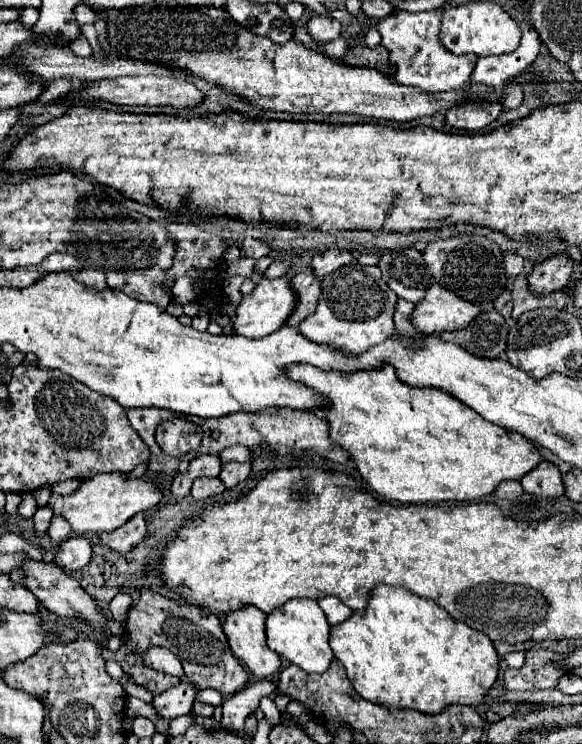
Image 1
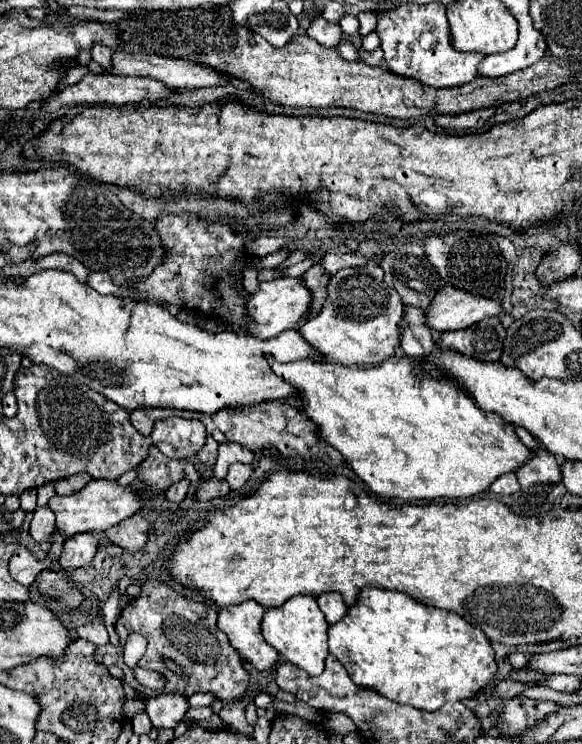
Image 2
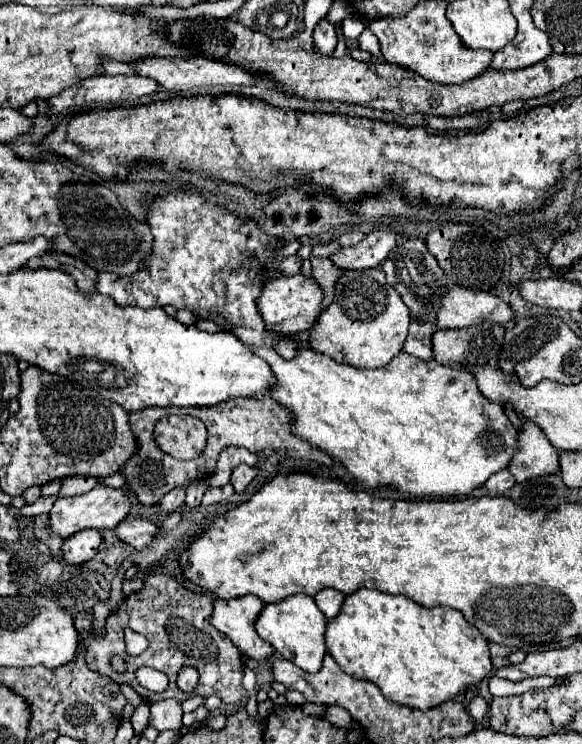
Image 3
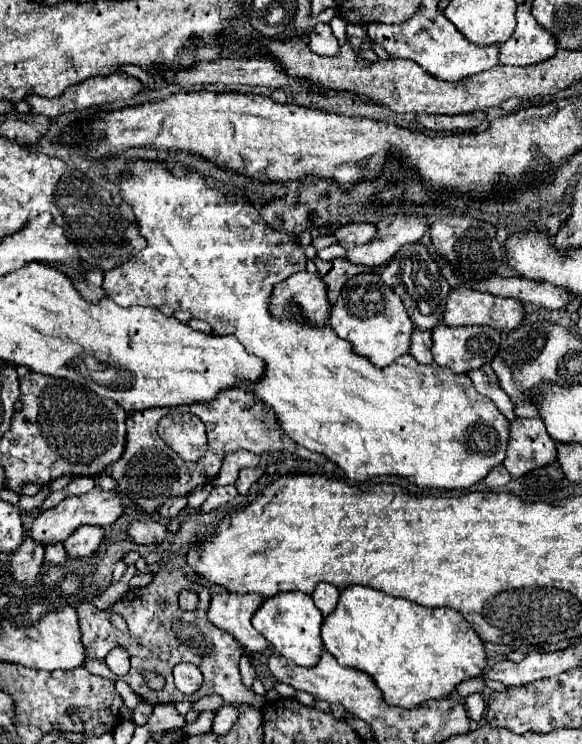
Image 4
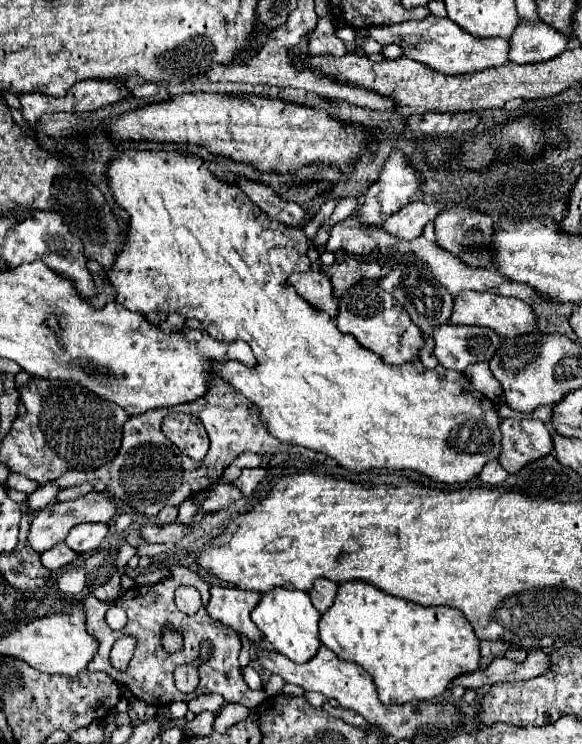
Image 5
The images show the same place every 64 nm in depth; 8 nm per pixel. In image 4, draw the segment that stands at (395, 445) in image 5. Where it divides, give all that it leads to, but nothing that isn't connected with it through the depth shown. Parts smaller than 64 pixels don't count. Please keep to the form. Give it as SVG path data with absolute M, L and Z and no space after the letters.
M138 160L128 164L128 174L120 182L120 194L132 206L132 210L134 210L134 214L138 218L140 234L148 240L148 244L146 244L146 248L142 252L138 252L136 260L130 260L128 264L122 264L120 268L104 272L102 288L104 288L106 296L110 296L122 308L130 308L134 304L160 308L160 306L168 304L174 310L188 310L194 318L200 318L200 320L208 322L214 328L214 334L218 334L218 336L224 336L224 334L236 336L244 344L246 352L250 352L250 354L254 354L254 356L258 356L258 358L262 358L266 362L266 372L264 372L266 376L262 380L258 380L256 384L246 384L246 388L252 390L256 396L260 396L266 404L270 404L274 408L274 412L276 412L276 416L280 420L280 426L284 428L284 432L294 442L298 442L300 446L304 446L304 448L308 448L312 452L320 452L320 454L328 456L330 460L334 460L346 472L346 476L350 480L368 482L374 476L400 476L400 478L410 480L418 488L438 488L438 490L468 490L476 482L484 480L492 468L496 468L496 466L500 466L504 462L508 440L510 440L510 426L508 426L510 420L506 418L506 428L504 428L504 414L496 408L496 404L490 398L486 398L486 396L476 392L476 388L474 388L474 384L472 384L468 374L456 374L450 368L440 368L436 362L420 364L410 354L400 356L396 362L392 362L386 368L376 368L376 366L368 364L368 360L364 360L362 356L356 356L352 352L350 344L340 340L338 336L334 336L334 332L328 326L322 326L322 328L308 326L304 322L304 318L300 316L296 306L292 306L294 318L290 322L276 320L276 318L270 316L270 312L268 312L268 294L272 294L274 284L278 284L280 280L284 280L284 278L288 278L288 276L292 276L296 272L302 272L306 268L306 256L304 256L304 248L298 246L296 240L290 234L278 232L278 230L268 230L266 222L258 214L258 208L254 204L250 204L246 198L240 198L240 196L230 196L228 198L222 192L212 190L198 172L188 170L188 174L174 176L166 168L164 162L138 162Z

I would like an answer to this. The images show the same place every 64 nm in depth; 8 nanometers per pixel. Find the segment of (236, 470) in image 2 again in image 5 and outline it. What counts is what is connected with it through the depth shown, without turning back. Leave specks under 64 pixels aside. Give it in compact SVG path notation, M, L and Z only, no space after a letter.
M246 468L246 470L242 470L242 474L240 474L240 490L242 490L242 494L250 496L264 476L266 476L264 468Z

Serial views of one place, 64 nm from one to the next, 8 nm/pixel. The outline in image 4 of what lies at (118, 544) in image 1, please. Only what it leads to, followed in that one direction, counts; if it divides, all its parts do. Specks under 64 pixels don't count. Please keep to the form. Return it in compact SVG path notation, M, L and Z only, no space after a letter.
M132 522L128 526L128 536L136 544L154 544L154 542L172 542L174 534L168 532L158 522Z

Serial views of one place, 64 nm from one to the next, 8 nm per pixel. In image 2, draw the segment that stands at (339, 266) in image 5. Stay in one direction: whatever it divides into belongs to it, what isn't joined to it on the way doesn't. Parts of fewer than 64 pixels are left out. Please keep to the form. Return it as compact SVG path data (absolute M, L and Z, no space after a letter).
M316 262L314 266L310 266L306 270L306 274L302 276L302 282L312 292L308 316L316 316L316 312L320 312L320 306L324 304L324 296L326 296L324 288L326 288L326 282L328 282L328 274L324 272L324 268L320 268L320 262Z

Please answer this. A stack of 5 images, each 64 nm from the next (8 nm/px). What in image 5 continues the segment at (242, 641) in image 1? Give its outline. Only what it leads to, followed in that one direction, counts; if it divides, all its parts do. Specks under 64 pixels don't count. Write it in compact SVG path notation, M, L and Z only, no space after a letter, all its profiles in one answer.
M212 586L210 594L212 598L206 610L212 620L218 620L246 636L250 644L258 644L262 640L262 632L250 620L250 612L260 602L260 592L240 592L232 586Z

